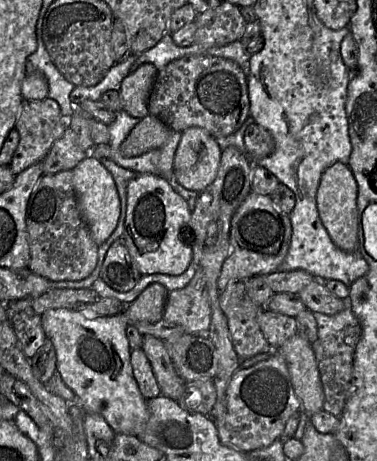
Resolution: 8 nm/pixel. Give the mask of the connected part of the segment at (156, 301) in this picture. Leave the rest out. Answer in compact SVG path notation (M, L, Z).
M150 284L123 313L115 316L86 315L64 308L41 314L42 327L55 347L57 371L63 381L76 394L84 412L101 415L116 434L138 436L150 417L147 400L133 375L126 329L129 324L161 320L168 293L162 284Z

